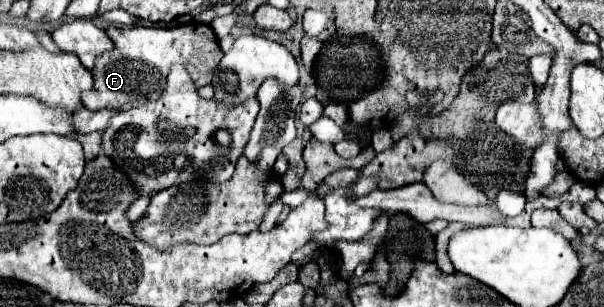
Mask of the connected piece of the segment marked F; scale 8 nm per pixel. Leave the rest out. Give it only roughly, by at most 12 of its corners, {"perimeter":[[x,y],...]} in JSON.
{"perimeter":[[210,25],[114,27],[88,109],[156,101],[180,63],[196,87],[224,57]]}

